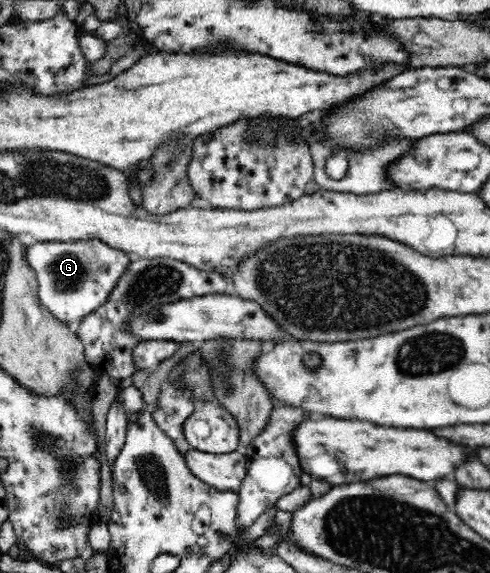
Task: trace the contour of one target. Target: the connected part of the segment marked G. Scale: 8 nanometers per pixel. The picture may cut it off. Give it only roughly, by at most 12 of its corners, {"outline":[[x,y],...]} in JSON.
{"outline":[[99,239],[26,248],[39,300],[69,324],[133,259]]}

